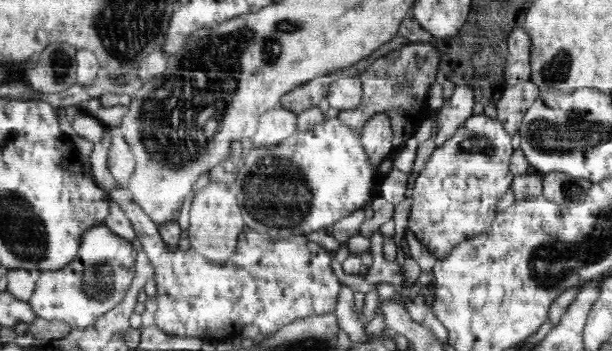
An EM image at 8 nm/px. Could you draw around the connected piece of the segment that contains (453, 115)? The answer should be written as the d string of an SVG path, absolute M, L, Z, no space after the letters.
M455 85L452 96L444 102L438 116L438 137L435 138L435 147L453 136L457 128L464 123L467 117L473 115L475 96L473 88L468 85Z

